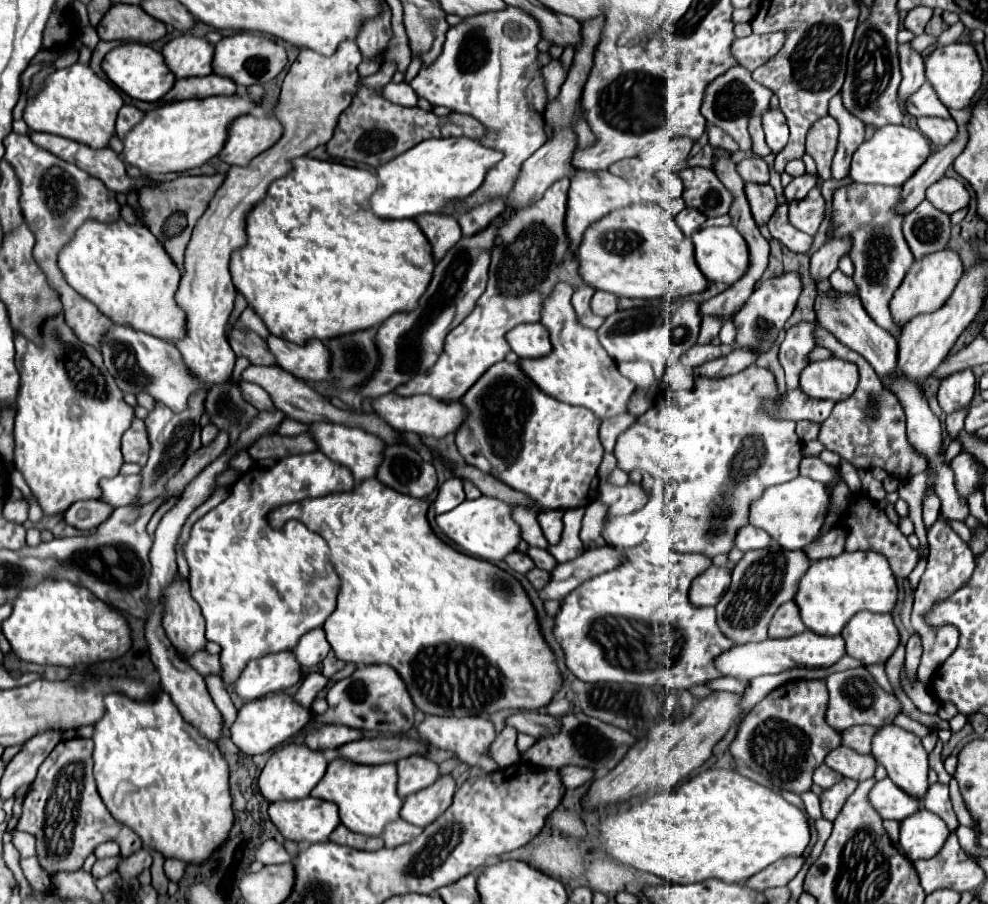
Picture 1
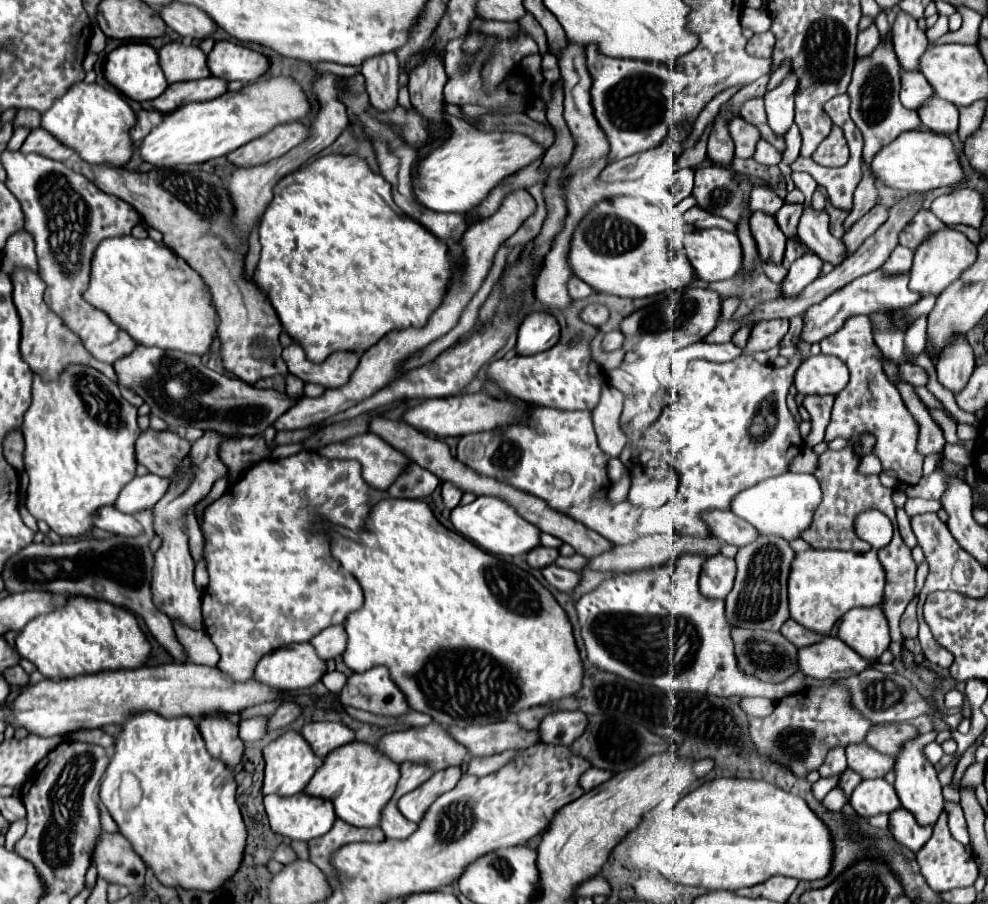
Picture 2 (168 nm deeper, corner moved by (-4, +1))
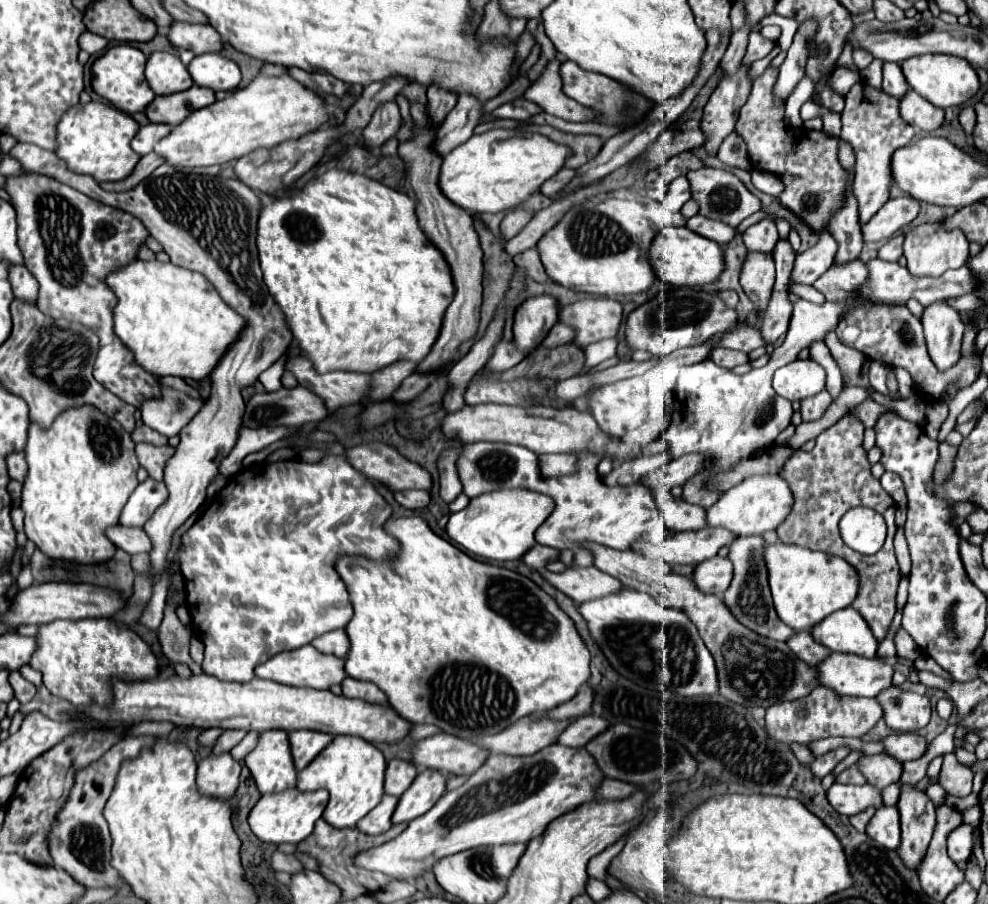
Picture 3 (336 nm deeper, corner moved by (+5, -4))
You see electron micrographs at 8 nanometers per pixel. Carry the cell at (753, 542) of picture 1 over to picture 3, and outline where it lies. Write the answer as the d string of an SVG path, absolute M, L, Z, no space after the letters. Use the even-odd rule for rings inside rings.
M657 487L655 489L655 501L659 505L661 517L673 531L695 531L701 527L707 527L705 521L705 509L699 505L689 505L687 501L673 497L669 489Z

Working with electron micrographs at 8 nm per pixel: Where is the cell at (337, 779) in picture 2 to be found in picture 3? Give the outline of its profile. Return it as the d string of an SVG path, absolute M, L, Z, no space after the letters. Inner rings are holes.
M335 737L329 743L329 749L315 757L303 771L297 773L299 791L329 791L329 803L323 813L323 819L337 827L355 827L383 797L383 775L385 775L385 757L383 753L365 739L359 737Z

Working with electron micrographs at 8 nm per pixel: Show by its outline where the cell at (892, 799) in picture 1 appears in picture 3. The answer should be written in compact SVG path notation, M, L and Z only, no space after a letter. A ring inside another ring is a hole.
M833 783L827 791L827 801L831 807L841 815L857 815L865 811L869 805L881 807L881 791L877 791L873 785L841 785Z

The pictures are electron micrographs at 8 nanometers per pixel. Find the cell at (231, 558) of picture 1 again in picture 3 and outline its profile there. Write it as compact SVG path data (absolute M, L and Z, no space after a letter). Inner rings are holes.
M325 455L317 463L305 463L305 461L277 461L277 463L257 463L251 465L247 471L239 473L237 477L229 479L229 483L211 499L209 507L205 513L195 521L195 525L183 533L181 537L181 553L179 553L179 565L181 573L185 579L185 603L191 613L191 627L195 637L199 637L205 645L205 661L203 661L203 671L207 675L213 675L221 681L237 681L245 683L255 677L255 667L265 663L269 657L283 653L283 651L293 651L299 649L301 645L309 645L313 639L321 637L323 633L343 629L349 619L353 617L353 607L349 605L349 593L345 583L341 581L339 573L335 571L335 563L343 555L363 555L369 557L371 561L393 561L401 553L399 541L389 535L383 527L385 521L389 521L393 515L391 505L379 495L375 485L361 475L353 465L349 465L345 455Z

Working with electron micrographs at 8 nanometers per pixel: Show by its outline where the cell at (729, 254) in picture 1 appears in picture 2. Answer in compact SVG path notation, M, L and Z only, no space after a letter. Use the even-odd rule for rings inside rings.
M696 230L684 238L684 248L696 276L704 282L730 280L742 268L742 246L736 232Z

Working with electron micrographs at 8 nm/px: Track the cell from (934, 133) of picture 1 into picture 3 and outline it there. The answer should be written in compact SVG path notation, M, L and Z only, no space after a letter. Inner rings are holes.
M909 89L909 93L899 99L899 109L901 109L901 117L909 125L919 127L923 131L939 129L941 123L943 123L943 117L945 117L941 107L931 105L919 93L915 93L913 89Z

